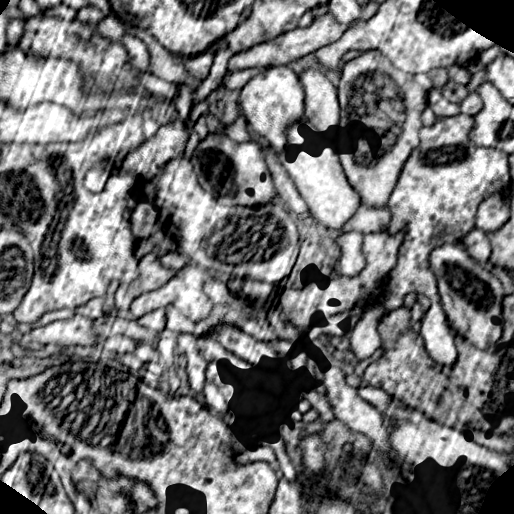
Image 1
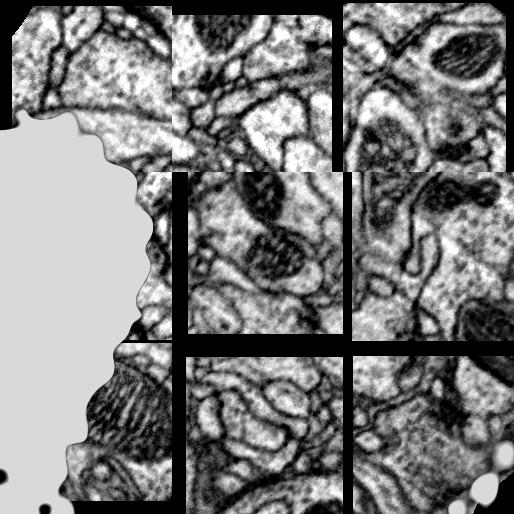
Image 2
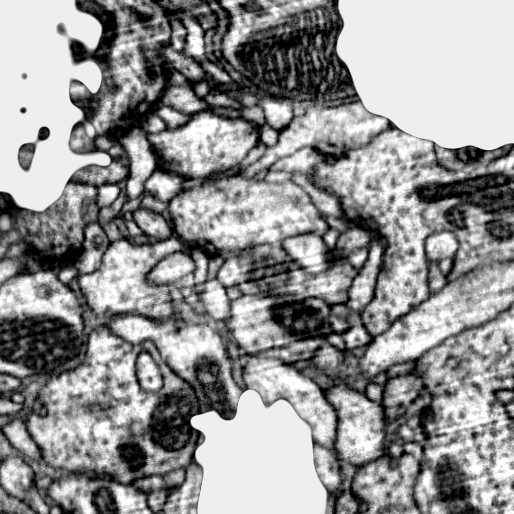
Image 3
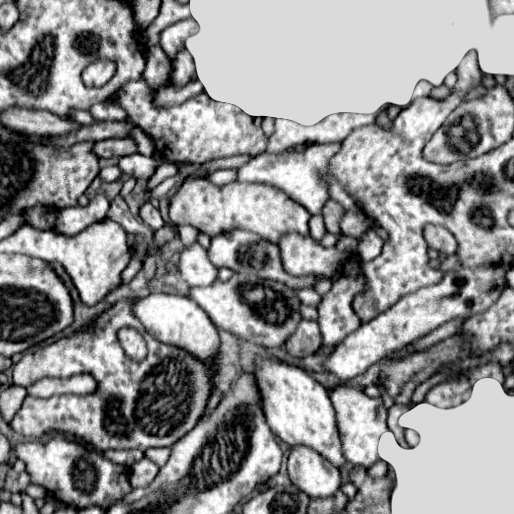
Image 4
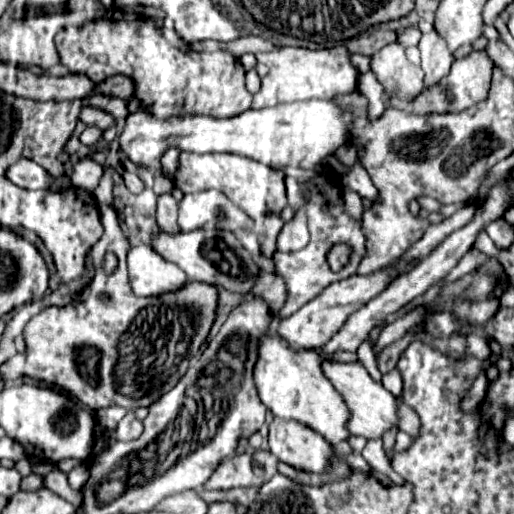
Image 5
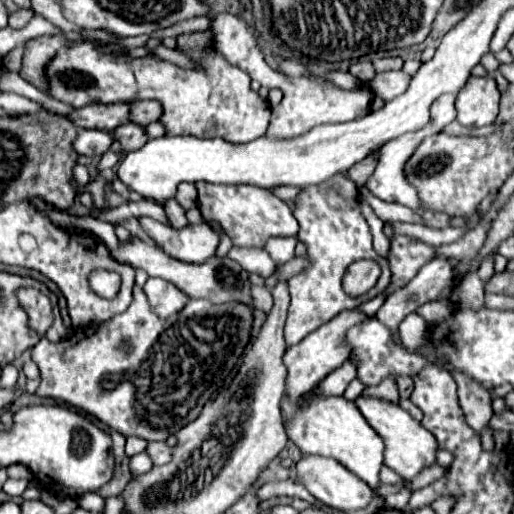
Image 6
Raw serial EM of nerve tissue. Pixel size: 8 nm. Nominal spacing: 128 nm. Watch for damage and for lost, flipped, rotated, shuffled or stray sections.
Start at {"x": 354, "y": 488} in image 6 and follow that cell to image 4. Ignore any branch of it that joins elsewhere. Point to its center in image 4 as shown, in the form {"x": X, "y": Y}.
{"x": 312, "y": 475}

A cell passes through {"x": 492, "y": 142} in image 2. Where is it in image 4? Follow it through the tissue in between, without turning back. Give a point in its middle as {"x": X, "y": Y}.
{"x": 76, "y": 475}

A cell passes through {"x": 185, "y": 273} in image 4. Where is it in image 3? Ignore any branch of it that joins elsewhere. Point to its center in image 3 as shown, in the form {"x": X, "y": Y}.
{"x": 213, "y": 296}

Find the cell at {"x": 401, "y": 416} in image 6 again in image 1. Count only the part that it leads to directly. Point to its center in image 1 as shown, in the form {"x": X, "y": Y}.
{"x": 272, "y": 98}

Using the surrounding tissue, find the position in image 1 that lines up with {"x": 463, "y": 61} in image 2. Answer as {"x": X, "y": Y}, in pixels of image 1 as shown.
{"x": 445, "y": 22}

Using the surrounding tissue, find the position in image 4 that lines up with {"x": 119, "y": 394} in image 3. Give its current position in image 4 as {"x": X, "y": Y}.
{"x": 106, "y": 375}

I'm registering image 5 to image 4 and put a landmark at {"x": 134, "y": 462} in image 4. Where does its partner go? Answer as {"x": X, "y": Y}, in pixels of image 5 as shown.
{"x": 113, "y": 425}

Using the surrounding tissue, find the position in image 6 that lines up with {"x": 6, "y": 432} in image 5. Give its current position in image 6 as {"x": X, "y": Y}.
{"x": 25, "y": 468}

